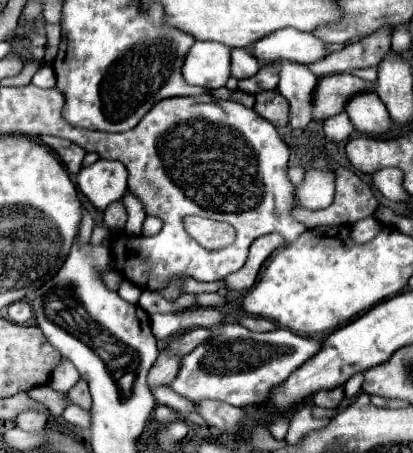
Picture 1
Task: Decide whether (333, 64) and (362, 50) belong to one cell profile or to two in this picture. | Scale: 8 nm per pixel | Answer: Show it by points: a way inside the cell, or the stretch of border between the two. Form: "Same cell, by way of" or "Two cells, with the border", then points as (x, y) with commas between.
Same cell, by way of (347, 52)

